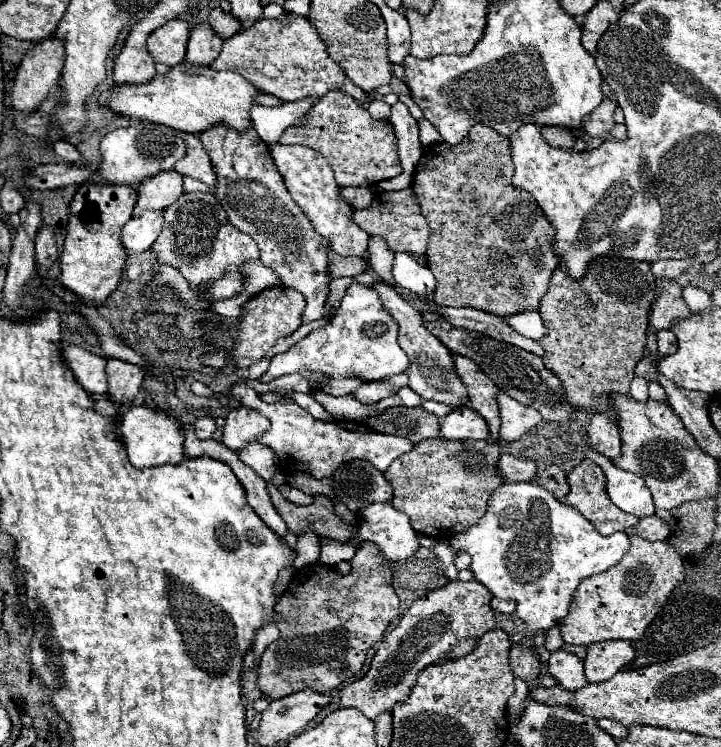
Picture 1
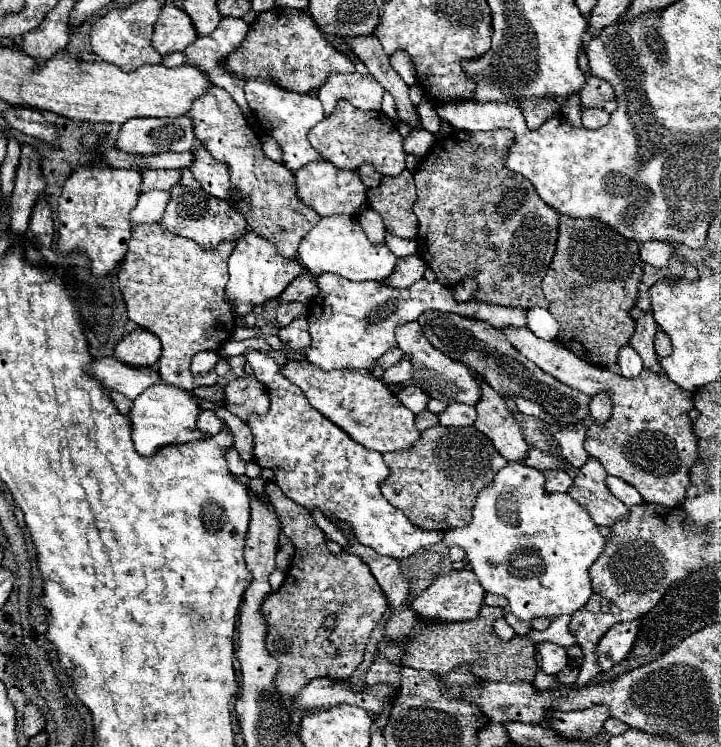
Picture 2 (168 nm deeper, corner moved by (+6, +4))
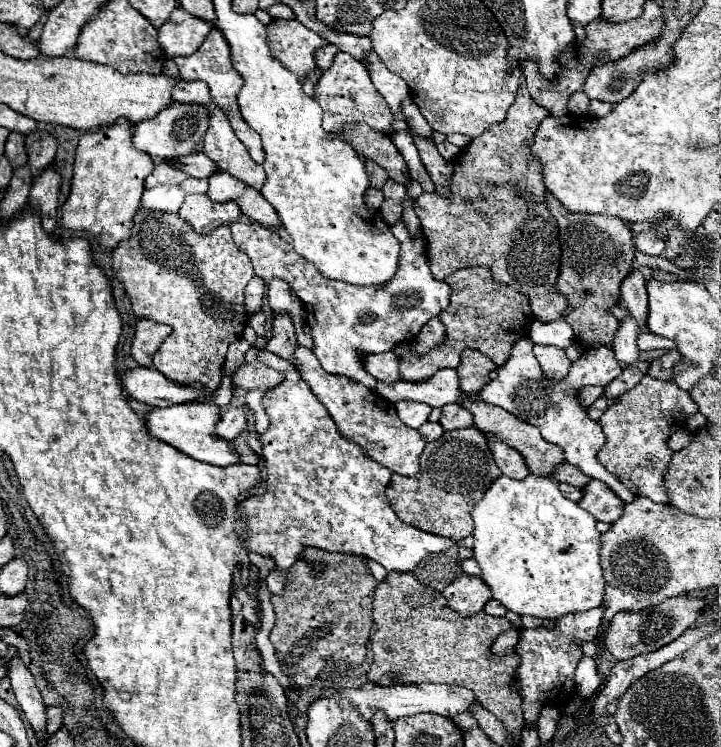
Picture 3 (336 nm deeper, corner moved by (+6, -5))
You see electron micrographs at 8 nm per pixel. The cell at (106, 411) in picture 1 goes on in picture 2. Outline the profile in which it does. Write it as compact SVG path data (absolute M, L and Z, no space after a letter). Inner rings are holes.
M116 391L111 392L110 397L121 414L127 415L130 412L133 400Z

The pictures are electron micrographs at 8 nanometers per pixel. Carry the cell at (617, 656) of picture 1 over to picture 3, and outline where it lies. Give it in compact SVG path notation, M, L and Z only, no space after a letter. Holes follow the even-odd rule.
M682 595L662 601L660 605L654 605L654 609L648 609L646 613L618 613L604 633L604 647L614 655L616 661L656 651L674 641L676 637L680 637L686 631L686 627L690 627L696 621L696 615L702 607L704 607L702 599L690 599Z

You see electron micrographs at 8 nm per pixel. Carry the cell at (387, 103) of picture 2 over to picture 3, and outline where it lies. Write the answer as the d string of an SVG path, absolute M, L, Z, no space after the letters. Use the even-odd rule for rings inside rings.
M374 51L368 55L368 61L370 61L370 67L366 67L366 69L368 69L370 77L372 77L374 87L382 93L382 97L386 99L390 111L394 115L400 115L400 103L402 103L402 99L406 99L410 95L408 85L396 73L390 73L380 63L380 59L378 59L378 55Z

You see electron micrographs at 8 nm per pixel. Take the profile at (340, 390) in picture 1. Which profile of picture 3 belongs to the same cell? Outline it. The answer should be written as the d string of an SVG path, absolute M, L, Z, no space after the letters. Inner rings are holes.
M376 353L376 355L366 355L364 357L366 371L374 375L378 381L392 383L398 381L398 355L390 353Z

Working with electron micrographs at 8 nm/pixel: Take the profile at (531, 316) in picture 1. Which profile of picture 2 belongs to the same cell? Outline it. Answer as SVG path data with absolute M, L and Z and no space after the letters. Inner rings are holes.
M528 310L528 328L542 340L556 340L560 324L548 310Z

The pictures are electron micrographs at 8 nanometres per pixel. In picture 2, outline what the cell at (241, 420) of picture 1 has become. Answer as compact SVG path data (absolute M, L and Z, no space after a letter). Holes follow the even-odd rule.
M246 374L244 378L232 380L226 386L224 400L228 402L226 408L242 420L246 420L252 412L266 414L270 406L270 396L266 392L266 386L254 374Z

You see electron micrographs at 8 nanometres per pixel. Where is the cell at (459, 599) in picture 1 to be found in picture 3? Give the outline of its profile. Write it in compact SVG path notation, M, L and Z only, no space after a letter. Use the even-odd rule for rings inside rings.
M472 575L454 579L442 591L442 595L448 601L448 607L462 617L472 617L480 613L484 605L490 601L490 589L486 589L486 583L480 577Z

